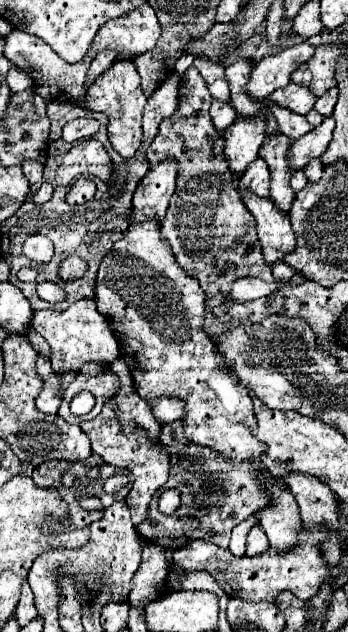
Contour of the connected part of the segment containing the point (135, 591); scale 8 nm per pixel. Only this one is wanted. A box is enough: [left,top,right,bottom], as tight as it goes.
[128,544,168,608]

